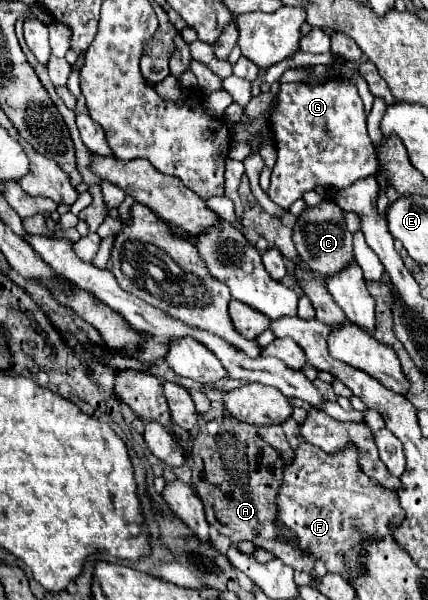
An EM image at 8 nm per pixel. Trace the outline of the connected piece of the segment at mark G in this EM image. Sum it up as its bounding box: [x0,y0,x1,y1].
[268,78,378,208]

